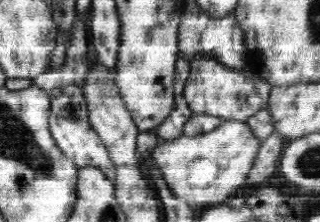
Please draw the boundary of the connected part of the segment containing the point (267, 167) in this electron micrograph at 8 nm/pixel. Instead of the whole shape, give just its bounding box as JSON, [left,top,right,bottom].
[242,131,287,189]

